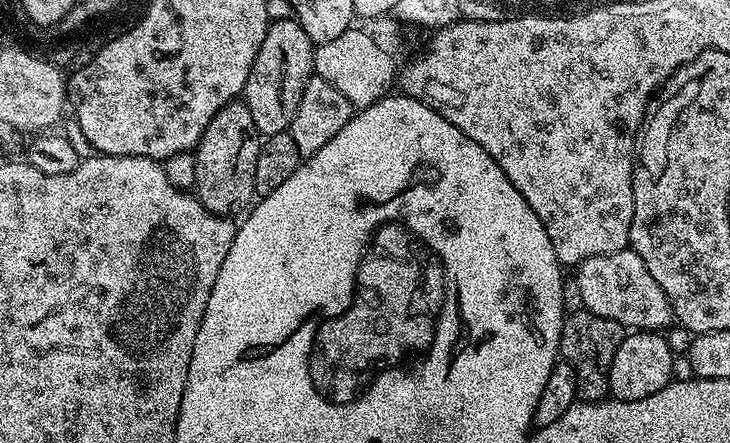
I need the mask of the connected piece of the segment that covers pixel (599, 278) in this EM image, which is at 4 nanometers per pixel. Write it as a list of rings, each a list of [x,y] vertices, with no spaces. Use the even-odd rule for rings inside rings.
[[[631,247],[614,254],[586,258],[575,269],[574,279],[578,282],[578,290],[582,293],[582,302],[587,311],[602,318],[610,318],[626,330],[664,330],[673,323],[672,301],[668,299],[662,286],[654,282],[654,274],[646,270],[646,262],[642,262],[642,258],[638,258],[638,254],[633,252]]]

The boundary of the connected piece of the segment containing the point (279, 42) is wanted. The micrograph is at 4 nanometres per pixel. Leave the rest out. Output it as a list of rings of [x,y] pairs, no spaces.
[[[289,18],[269,23],[266,38],[262,38],[262,46],[258,46],[258,58],[254,58],[254,66],[250,66],[250,78],[246,78],[242,93],[242,102],[250,110],[250,118],[254,118],[254,126],[261,137],[291,129],[294,114],[298,114],[298,102],[302,102],[302,90],[306,90],[306,82],[314,75],[313,51],[312,39],[299,20]]]

